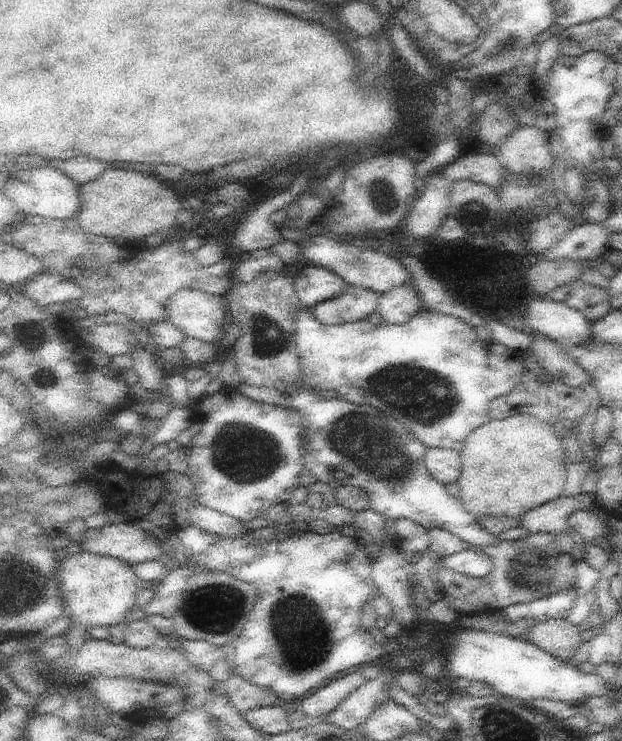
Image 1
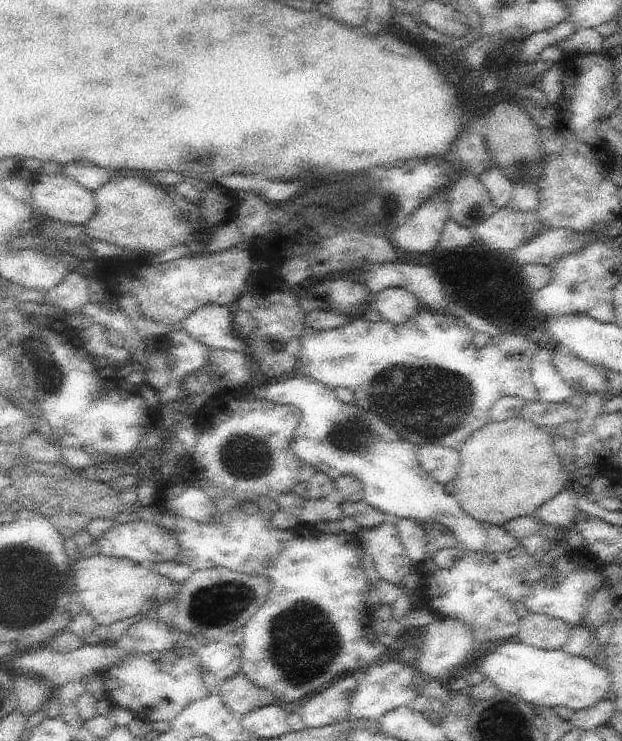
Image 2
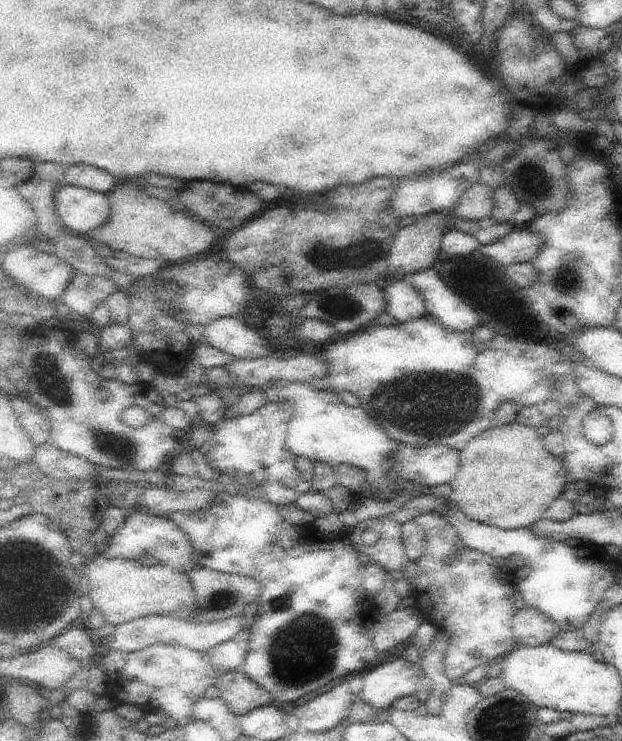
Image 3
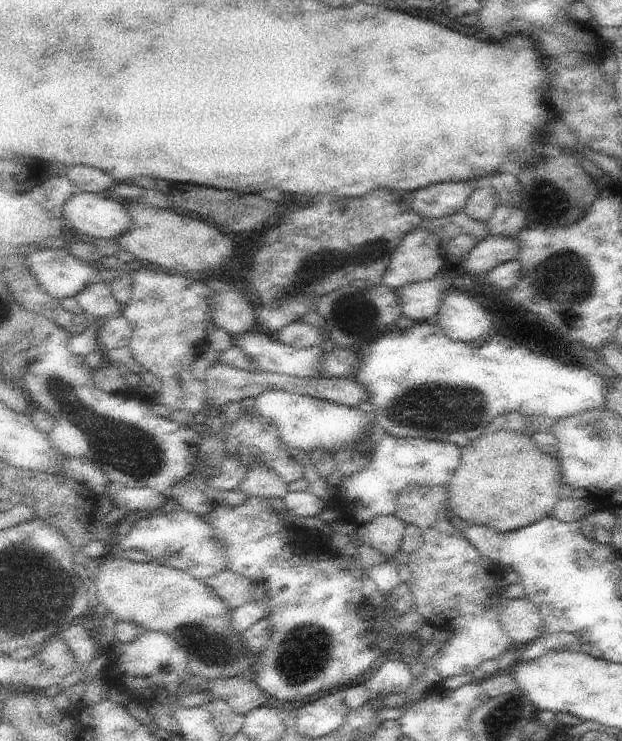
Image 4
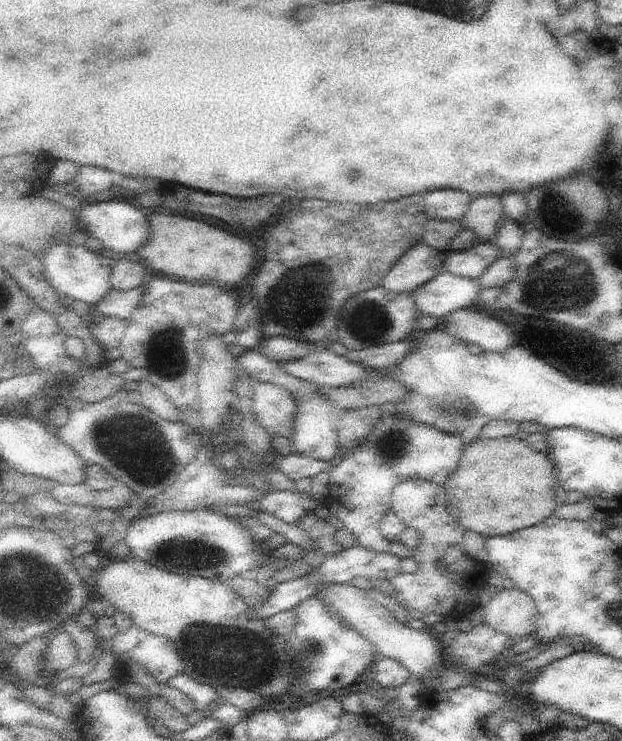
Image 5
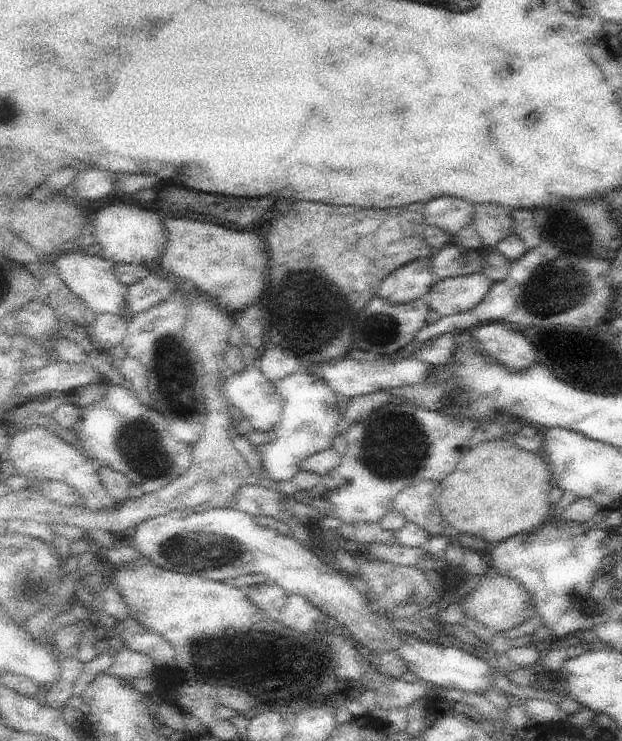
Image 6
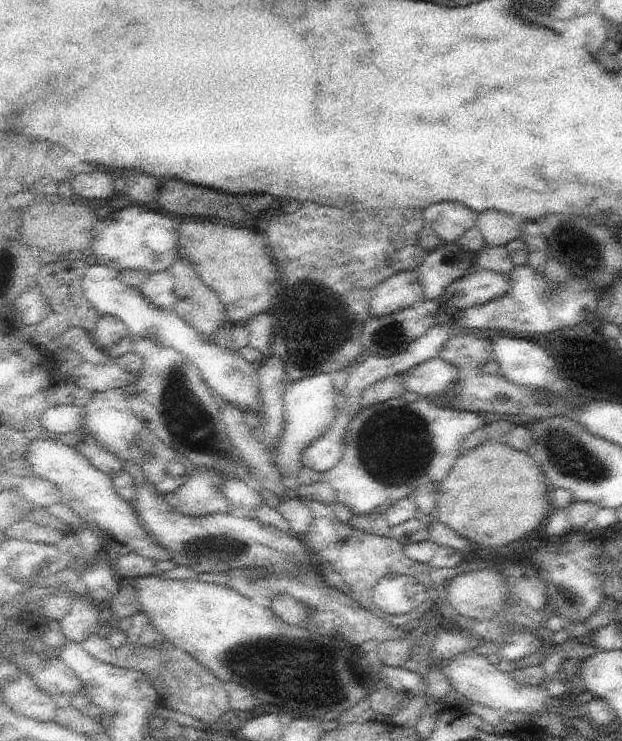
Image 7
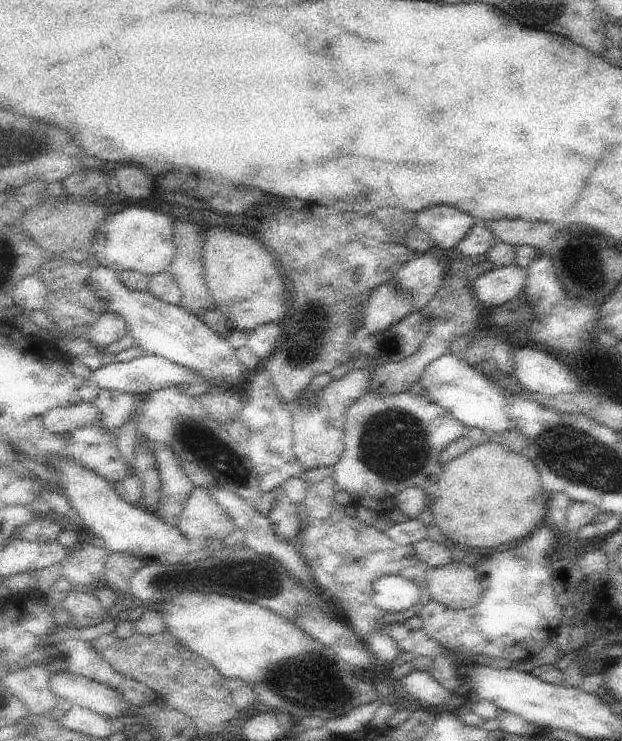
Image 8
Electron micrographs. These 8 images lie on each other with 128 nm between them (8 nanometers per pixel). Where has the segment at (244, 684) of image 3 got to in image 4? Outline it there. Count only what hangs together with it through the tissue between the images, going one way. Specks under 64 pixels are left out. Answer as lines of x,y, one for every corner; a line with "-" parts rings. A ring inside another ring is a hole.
222,677
209,688
215,697
226,701
235,713
246,716
251,710
266,704
268,693
254,681
242,677

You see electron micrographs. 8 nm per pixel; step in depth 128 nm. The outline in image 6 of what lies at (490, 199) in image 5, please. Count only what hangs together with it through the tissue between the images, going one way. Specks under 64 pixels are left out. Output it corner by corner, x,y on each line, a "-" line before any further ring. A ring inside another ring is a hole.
496,203
479,204
471,222
482,239
484,249
494,250
513,230
510,210

